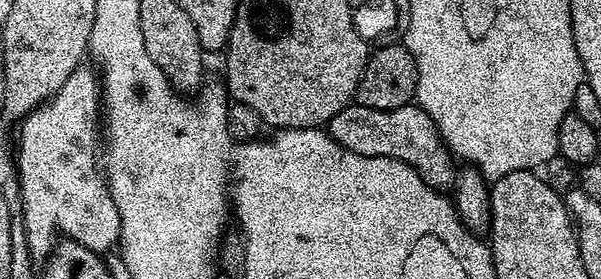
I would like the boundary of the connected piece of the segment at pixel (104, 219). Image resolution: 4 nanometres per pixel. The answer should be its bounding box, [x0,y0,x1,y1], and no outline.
[16,69,120,260]

